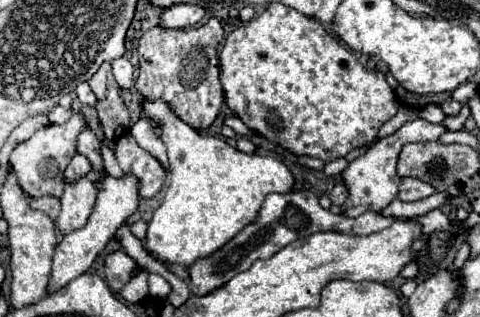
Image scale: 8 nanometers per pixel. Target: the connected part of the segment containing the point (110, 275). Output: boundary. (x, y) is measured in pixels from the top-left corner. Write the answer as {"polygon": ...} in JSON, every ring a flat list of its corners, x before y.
{"polygon":[[113,251,105,257,105,279,115,293,119,293,125,283,129,283,137,269,139,265,123,251]]}

